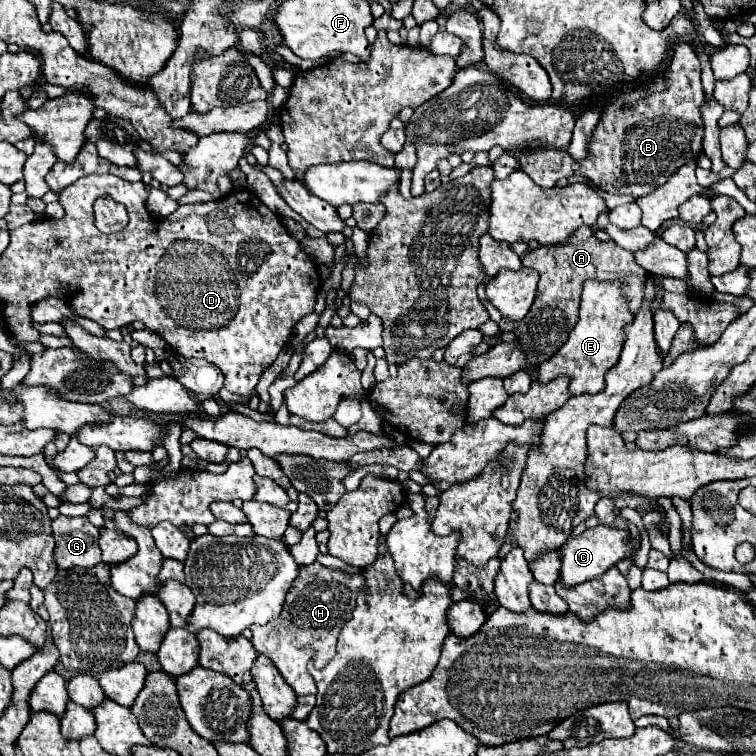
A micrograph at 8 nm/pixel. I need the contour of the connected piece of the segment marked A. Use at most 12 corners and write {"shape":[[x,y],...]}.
{"shape":[[580,227],[522,265],[540,273],[534,305],[514,331],[532,367],[578,321],[584,281],[622,281],[638,313],[648,275],[634,253]]}

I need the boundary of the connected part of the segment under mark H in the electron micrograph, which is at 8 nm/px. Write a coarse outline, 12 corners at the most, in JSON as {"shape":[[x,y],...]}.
{"shape":[[302,565],[282,613],[250,627],[296,695],[316,691],[362,573]]}

